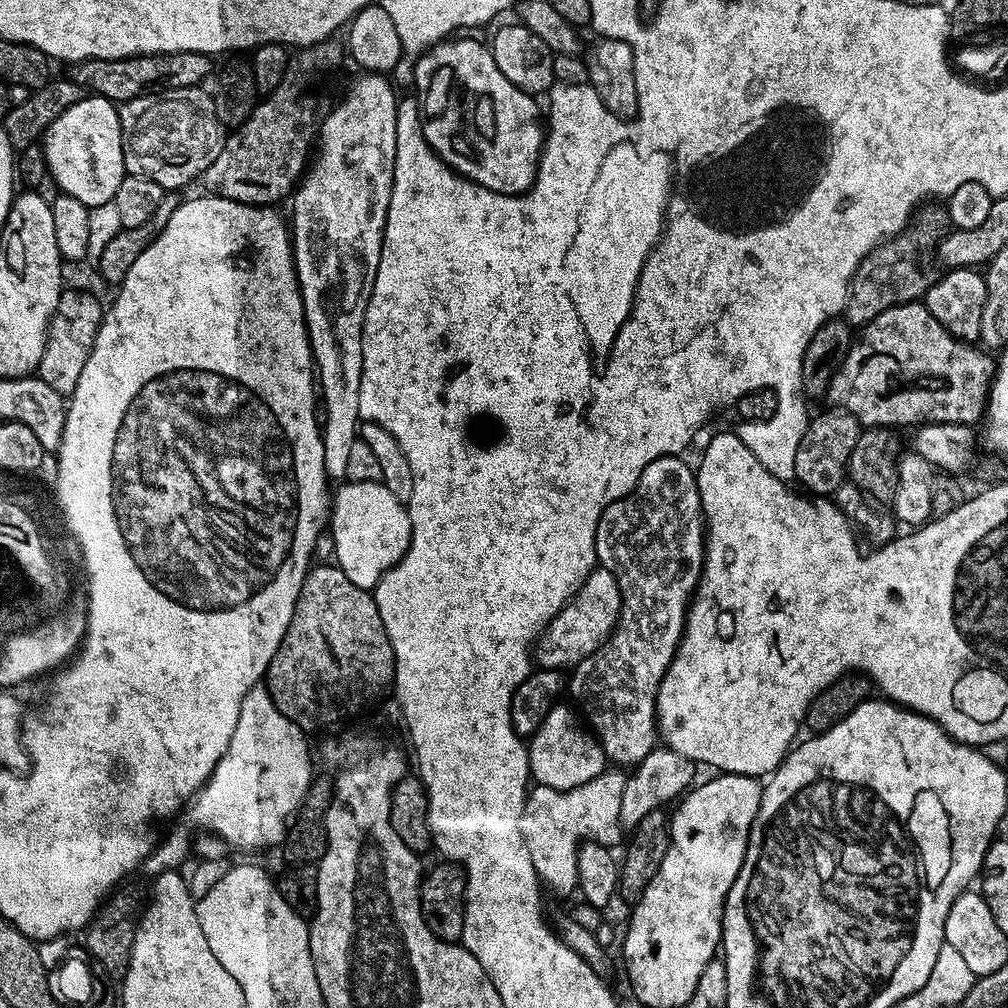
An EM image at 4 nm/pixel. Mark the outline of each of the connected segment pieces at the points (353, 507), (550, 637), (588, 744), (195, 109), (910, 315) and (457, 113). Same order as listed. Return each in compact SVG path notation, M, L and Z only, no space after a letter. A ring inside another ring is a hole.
M344 482L336 492L336 509L332 512L330 535L334 541L334 556L338 567L348 575L354 586L375 589L379 580L406 554L412 537L412 527L405 501L394 498L383 482Z
M603 566L592 569L579 592L568 605L544 627L544 633L534 645L534 660L540 668L571 670L582 658L590 658L594 650L614 630L620 616L620 591L618 582L610 570ZM565 668L565 669L564 669Z
M558 702L543 719L542 726L530 738L528 757L531 777L535 783L550 786L552 789L573 789L598 774L608 766L604 747L593 733L584 732L578 722L575 709ZM576 715L576 716L575 716Z
M203 87L183 88L155 92L149 96L136 96L119 105L122 122L122 146L124 147L124 171L129 176L145 176L165 190L181 190L192 179L203 177L204 172L222 154L226 129L216 113L216 102L204 93Z
M923 302L894 305L863 325L864 332L855 337L851 350L842 366L834 374L826 397L841 412L849 412L864 428L891 428L901 430L907 424L956 423L975 425L975 420L985 415L988 390L992 387L994 360L987 351L979 352L977 345L954 338L930 314Z
M449 38L432 45L415 61L416 88L424 95L422 123L426 142L453 172L465 180L472 180L498 194L521 196L536 180L540 153L544 150L546 128L542 123L542 108L540 112L533 93L523 92L502 74L502 70L498 70L498 62L494 62L487 43L456 39L460 38Z

